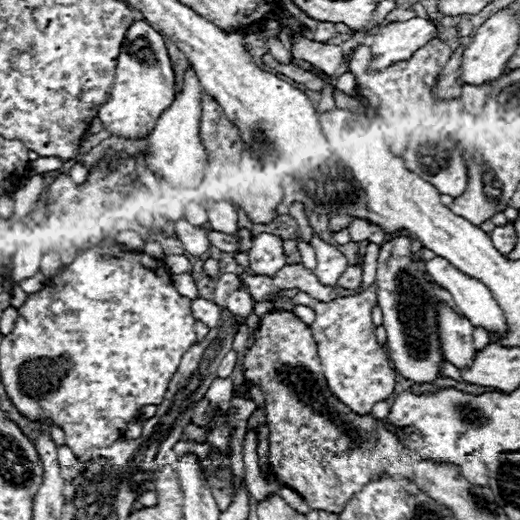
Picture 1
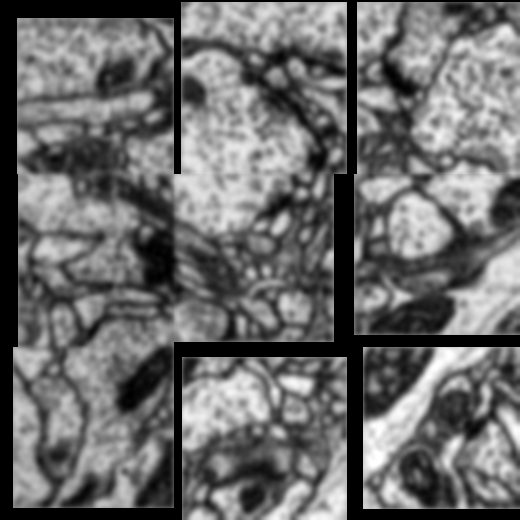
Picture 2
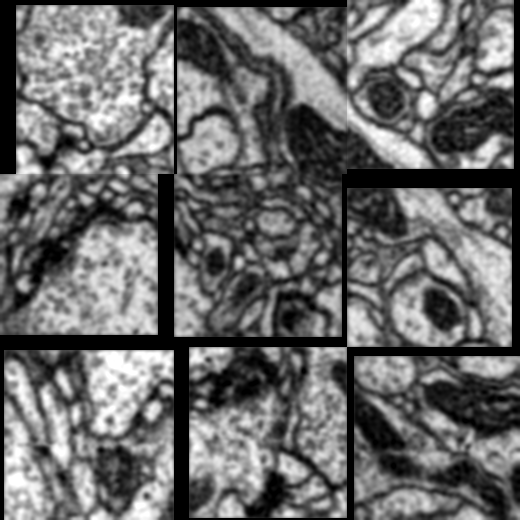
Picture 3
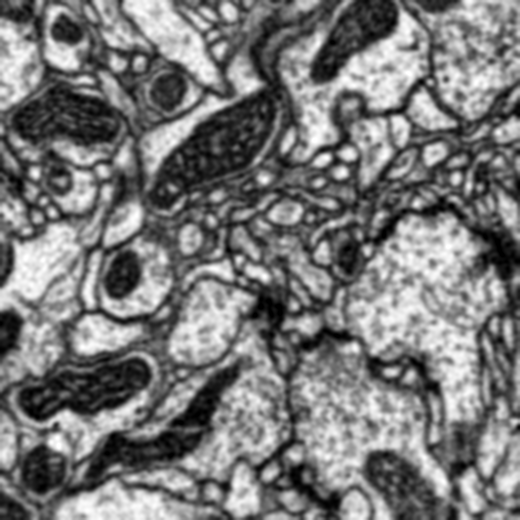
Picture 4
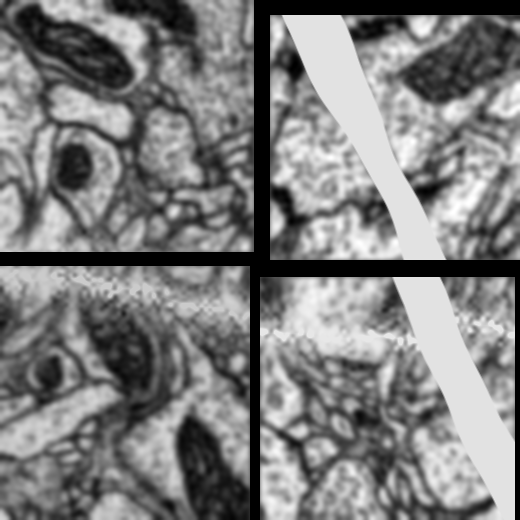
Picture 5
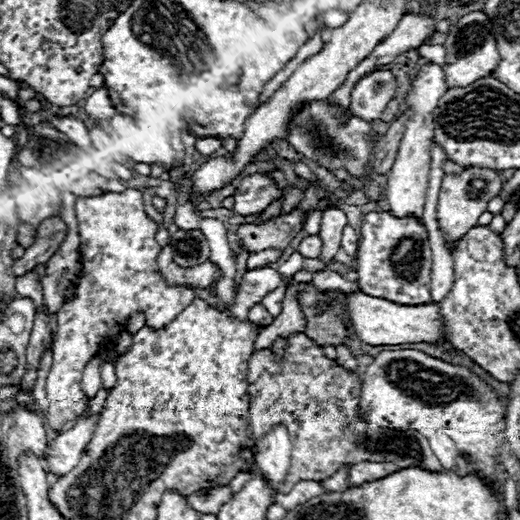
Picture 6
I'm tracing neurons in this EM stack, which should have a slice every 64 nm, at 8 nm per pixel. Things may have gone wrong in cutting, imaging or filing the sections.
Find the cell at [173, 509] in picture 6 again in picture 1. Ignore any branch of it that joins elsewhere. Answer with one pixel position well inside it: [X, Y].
[202, 514]

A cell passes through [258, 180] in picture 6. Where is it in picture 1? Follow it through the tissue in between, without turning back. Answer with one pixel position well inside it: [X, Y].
[267, 257]

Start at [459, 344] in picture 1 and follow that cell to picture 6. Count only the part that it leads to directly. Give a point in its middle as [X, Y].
[395, 261]

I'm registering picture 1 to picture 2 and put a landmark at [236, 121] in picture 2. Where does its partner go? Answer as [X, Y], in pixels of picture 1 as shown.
[75, 331]

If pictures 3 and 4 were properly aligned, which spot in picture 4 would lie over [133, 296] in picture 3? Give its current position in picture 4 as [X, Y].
[419, 287]

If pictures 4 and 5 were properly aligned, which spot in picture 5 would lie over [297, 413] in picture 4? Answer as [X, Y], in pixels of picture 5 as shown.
[296, 118]

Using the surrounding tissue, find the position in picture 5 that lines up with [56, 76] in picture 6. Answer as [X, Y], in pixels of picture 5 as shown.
[350, 491]

